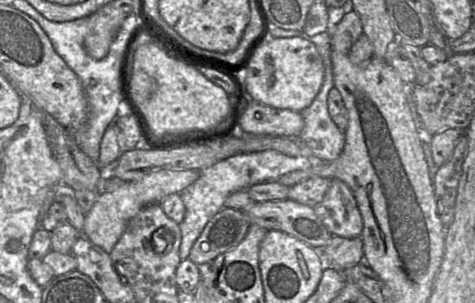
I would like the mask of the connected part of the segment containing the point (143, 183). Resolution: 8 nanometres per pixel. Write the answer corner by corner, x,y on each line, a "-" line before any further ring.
196,169
161,170
139,180
126,182
114,191
99,194
91,210
85,214
82,236
110,254
132,217
145,206
160,203
167,195
180,194
200,177
200,173
201,170

